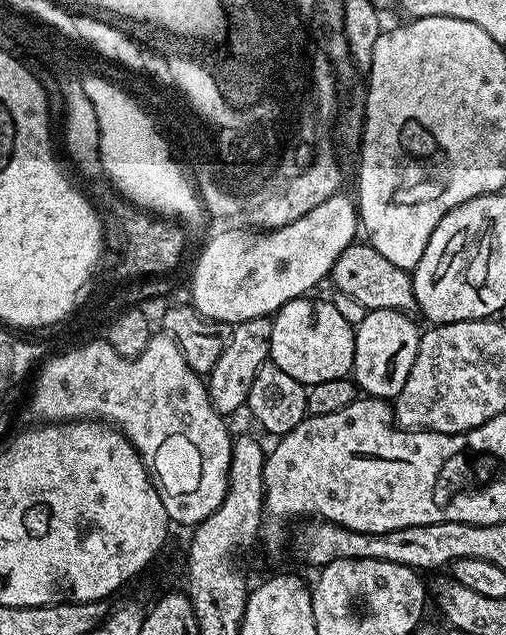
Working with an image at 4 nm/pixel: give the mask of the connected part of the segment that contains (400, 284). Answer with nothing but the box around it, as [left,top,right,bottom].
[329,243,418,315]

